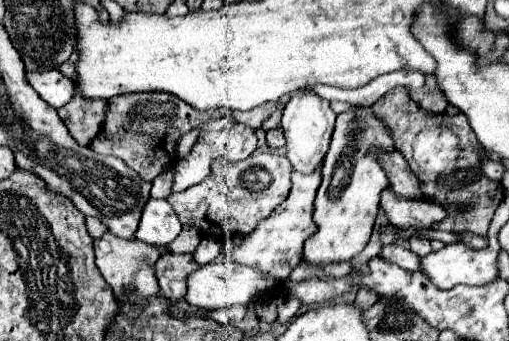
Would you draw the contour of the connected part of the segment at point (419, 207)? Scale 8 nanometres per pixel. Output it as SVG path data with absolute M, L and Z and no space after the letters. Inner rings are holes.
M391 187L381 191L381 207L385 209L389 223L407 229L413 225L429 227L433 221L441 221L447 213L441 205L427 199L405 199L397 197Z

